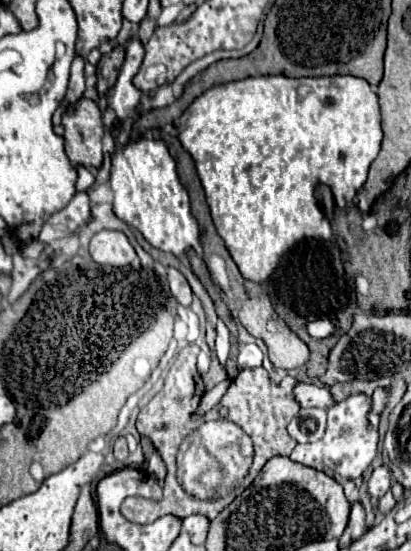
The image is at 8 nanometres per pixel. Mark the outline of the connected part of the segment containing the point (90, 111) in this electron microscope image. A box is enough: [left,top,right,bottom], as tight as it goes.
[63,98,103,168]

